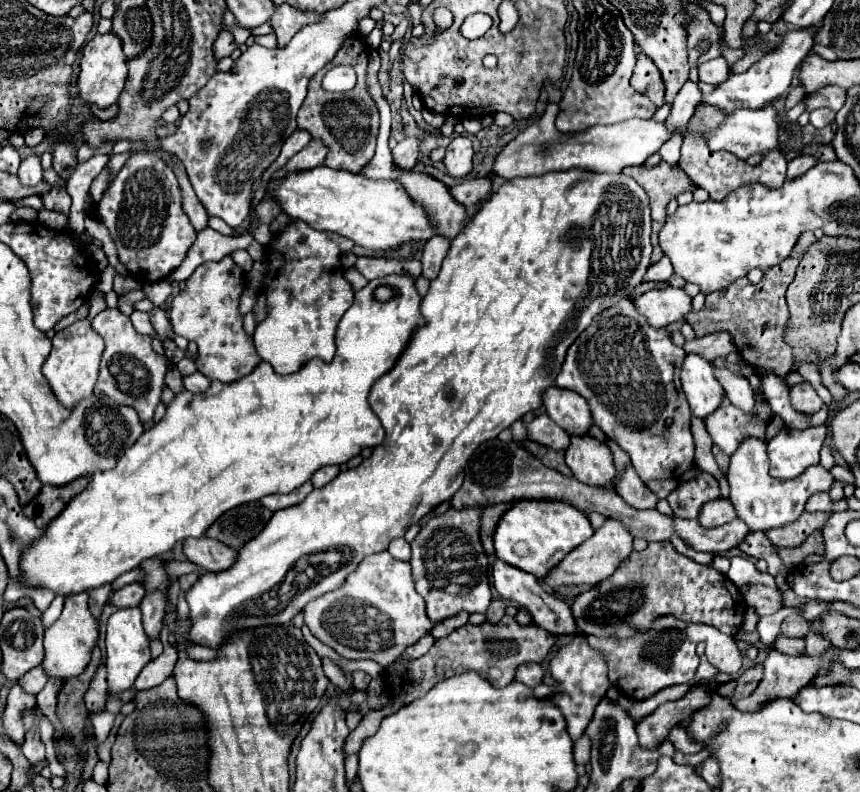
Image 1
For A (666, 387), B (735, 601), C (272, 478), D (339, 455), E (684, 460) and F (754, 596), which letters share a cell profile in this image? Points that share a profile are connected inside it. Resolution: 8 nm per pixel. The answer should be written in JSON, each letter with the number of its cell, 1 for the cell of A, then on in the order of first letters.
{"A":1,"B":2,"C":3,"D":3,"E":1,"F":4}

